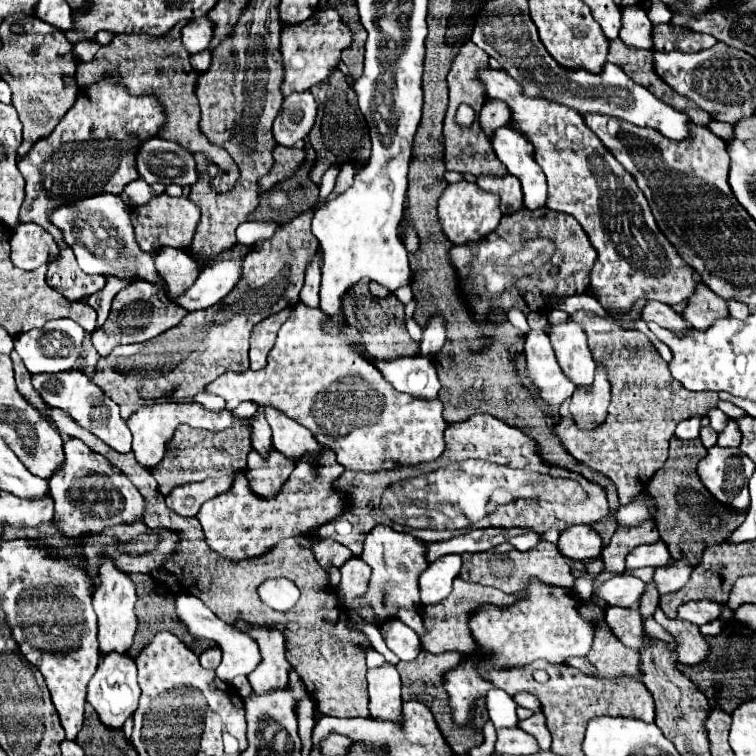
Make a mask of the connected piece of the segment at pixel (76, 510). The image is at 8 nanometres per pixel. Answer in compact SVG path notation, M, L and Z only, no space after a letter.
M69 438L63 444L65 462L61 470L49 478L49 494L55 500L53 526L67 540L79 540L85 534L101 534L103 528L115 524L131 524L143 518L143 498L131 480L117 470L103 454L89 450L79 438Z

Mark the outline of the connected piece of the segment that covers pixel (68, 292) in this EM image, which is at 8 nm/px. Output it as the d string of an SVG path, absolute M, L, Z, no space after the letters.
M69 246L61 248L61 258L53 262L47 270L47 282L59 290L67 300L83 300L103 288L103 274L85 274L77 264L73 264L73 250Z

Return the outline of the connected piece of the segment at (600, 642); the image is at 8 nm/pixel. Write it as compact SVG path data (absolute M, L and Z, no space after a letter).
M583 602L581 614L587 616L587 618L593 618L597 622L595 640L593 640L593 646L591 646L591 650L585 658L571 658L567 664L581 670L583 674L589 674L591 678L601 678L601 680L611 680L611 682L617 682L617 678L637 678L637 680L641 680L643 674L641 674L641 656L639 656L639 652L633 650L633 648L623 646L613 636L613 632L607 628L607 624L603 620L603 610L593 606L591 602Z

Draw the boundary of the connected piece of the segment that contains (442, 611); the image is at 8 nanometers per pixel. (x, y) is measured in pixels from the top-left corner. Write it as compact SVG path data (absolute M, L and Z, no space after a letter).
M461 578L455 580L453 584L453 592L449 594L449 598L445 598L445 602L433 604L433 606L421 606L419 614L425 620L425 626L429 630L429 634L425 638L421 638L421 646L433 654L443 654L449 650L461 652L461 654L471 654L477 652L477 644L473 642L469 628L467 628L467 620L469 620L469 612L473 612L473 608L477 608L483 602L491 602L497 606L507 606L513 604L513 600L517 598L517 594L505 594L493 586L481 586L481 584L471 584L471 582L463 582Z

